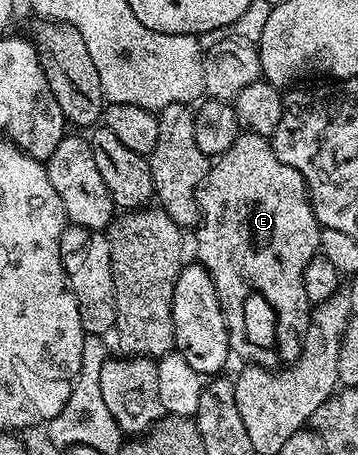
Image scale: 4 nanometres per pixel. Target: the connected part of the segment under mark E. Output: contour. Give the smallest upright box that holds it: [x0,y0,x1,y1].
[195,131,321,369]

